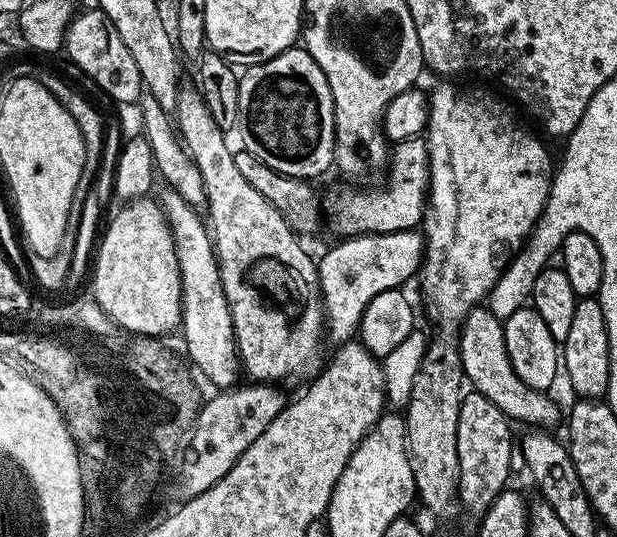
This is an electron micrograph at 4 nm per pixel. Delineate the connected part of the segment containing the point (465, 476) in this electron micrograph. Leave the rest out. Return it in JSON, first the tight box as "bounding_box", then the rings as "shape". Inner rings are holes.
{"bounding_box":[456,390,516,517],"shape":[[[471,390],[463,394],[460,421],[456,425],[456,457],[460,457],[458,501],[475,517],[486,514],[500,492],[507,490],[510,479],[510,458],[515,458],[516,443],[510,440],[511,420],[507,419],[488,397]]]}

